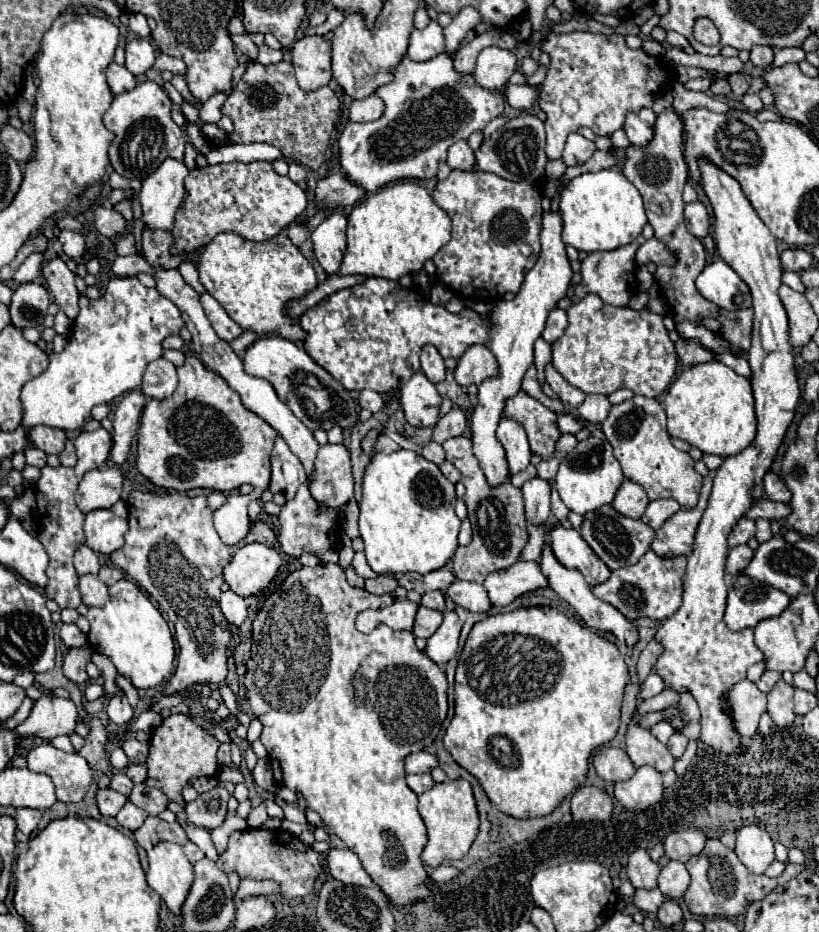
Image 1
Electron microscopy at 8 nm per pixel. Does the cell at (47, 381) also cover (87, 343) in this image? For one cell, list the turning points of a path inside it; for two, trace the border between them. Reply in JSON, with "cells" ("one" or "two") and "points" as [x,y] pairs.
{"cells":"one","points":[[72,362]]}

